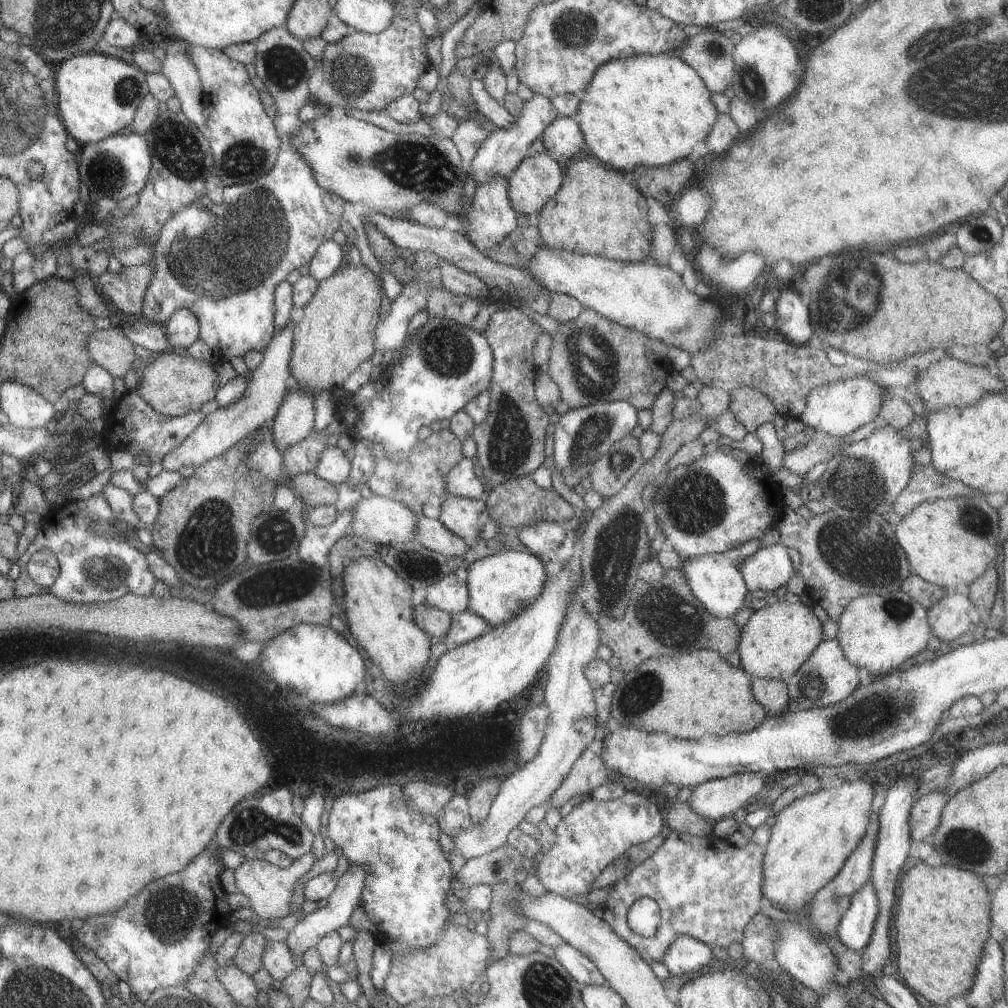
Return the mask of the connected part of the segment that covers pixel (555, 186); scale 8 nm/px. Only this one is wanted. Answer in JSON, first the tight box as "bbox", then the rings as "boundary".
{"bbox":[507,150,562,215],"boundary":[[[546,150],[530,152],[507,178],[508,198],[518,215],[536,215],[560,188],[562,168]]]}

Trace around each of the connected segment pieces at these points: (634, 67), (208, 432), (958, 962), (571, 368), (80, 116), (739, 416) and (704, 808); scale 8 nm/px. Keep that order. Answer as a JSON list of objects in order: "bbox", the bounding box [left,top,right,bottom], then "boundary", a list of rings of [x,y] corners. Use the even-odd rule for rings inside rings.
[{"bbox":[572,52,719,173],"boundary":[[[660,52],[660,54],[644,53],[634,54],[634,56],[618,56],[618,58],[606,60],[604,64],[600,64],[600,68],[596,68],[590,84],[579,94],[580,104],[572,117],[579,124],[585,140],[586,150],[589,150],[592,156],[608,167],[625,173],[634,173],[637,167],[661,167],[686,159],[692,153],[694,146],[696,147],[699,143],[705,142],[719,115],[712,102],[711,94],[698,73],[684,60],[680,59],[676,53]]]},{"bbox":[161,321,294,471],"boundary":[[[291,321],[281,330],[278,331],[272,340],[263,349],[262,362],[258,368],[250,372],[250,380],[244,395],[230,404],[228,408],[219,408],[215,412],[208,414],[202,424],[190,434],[180,446],[170,450],[161,464],[166,471],[179,471],[184,467],[196,467],[204,462],[223,454],[235,446],[242,438],[252,435],[257,429],[260,429],[266,420],[274,419],[278,413],[284,396],[288,393],[286,380],[290,375],[290,353],[293,343],[294,323]]]},{"bbox":[894,862,991,1005],"boundary":[[[921,862],[902,875],[902,894],[894,918],[896,964],[904,972],[904,985],[913,993],[924,996],[934,1005],[947,1005],[950,998],[961,998],[968,993],[990,929],[991,894],[974,872],[951,865],[932,867]]]},{"bbox":[547,307,673,411],"boundary":[[[583,307],[573,321],[559,323],[558,330],[551,337],[548,362],[550,369],[547,374],[556,382],[560,390],[561,401],[568,404],[570,409],[606,401],[630,402],[638,411],[651,409],[660,392],[667,387],[667,375],[673,371],[672,364],[668,360],[666,343],[648,338],[641,332],[604,318],[595,310],[586,307]]]},{"bbox":[54,51,149,146],"boundary":[[[96,51],[83,52],[58,64],[54,80],[60,121],[67,135],[80,146],[99,142],[129,128],[140,102],[149,94],[146,72],[125,60]]]},{"bbox":[728,384,778,433],"boundary":[[[759,384],[736,387],[730,391],[730,396],[728,410],[748,433],[756,432],[764,423],[773,422],[778,413],[774,402],[760,390]]]},{"bbox":[688,773,769,824],"boundary":[[[738,773],[712,779],[692,789],[688,804],[693,812],[716,824],[721,819],[732,817],[737,809],[751,804],[769,781],[762,773]]]}]

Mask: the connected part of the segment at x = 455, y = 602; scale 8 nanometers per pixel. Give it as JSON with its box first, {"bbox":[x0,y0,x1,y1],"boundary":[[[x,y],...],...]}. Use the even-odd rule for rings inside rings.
{"bbox":[425,573,469,615],"boundary":[[[454,573],[448,574],[428,588],[425,604],[452,615],[466,612],[469,604],[468,586],[459,582]]]}

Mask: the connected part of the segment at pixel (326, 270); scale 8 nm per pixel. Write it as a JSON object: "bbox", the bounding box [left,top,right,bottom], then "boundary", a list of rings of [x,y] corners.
{"bbox":[307,239,347,280],"boundary":[[[333,239],[323,242],[307,264],[309,274],[316,280],[328,278],[347,259],[346,247],[339,245]]]}

